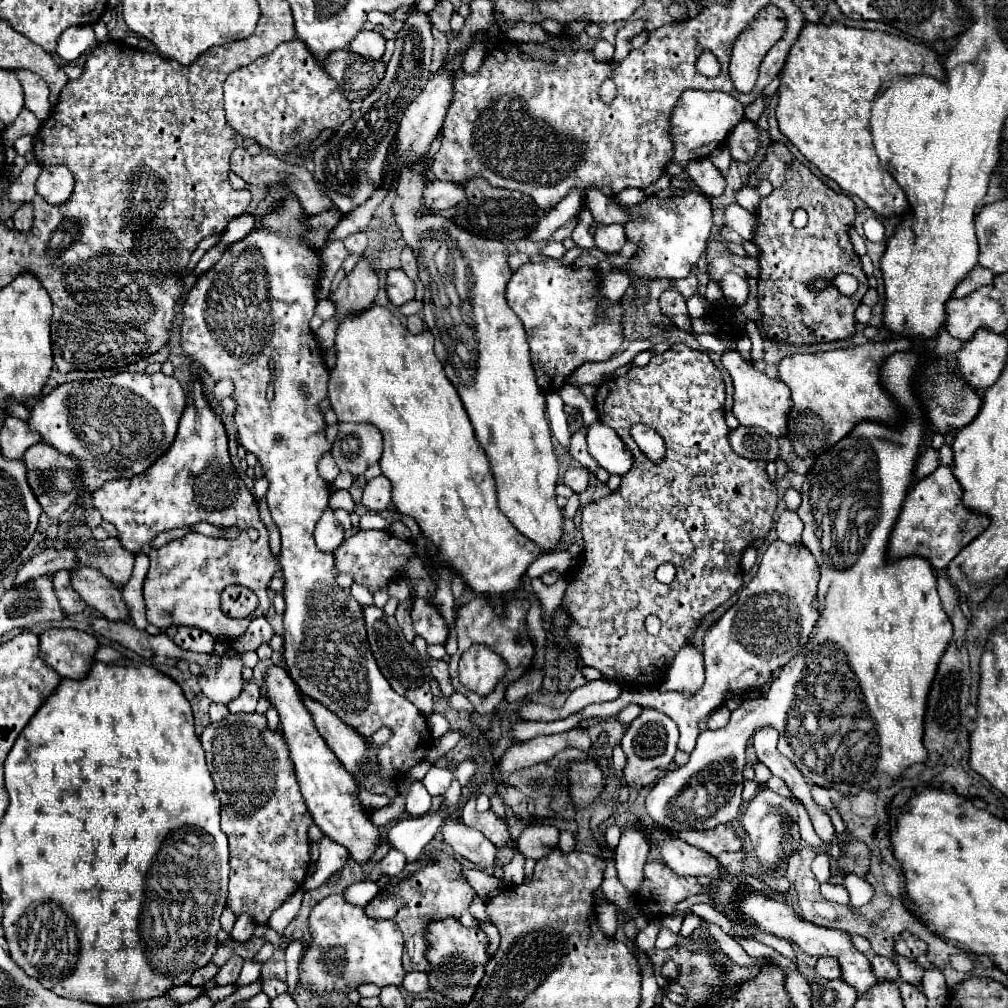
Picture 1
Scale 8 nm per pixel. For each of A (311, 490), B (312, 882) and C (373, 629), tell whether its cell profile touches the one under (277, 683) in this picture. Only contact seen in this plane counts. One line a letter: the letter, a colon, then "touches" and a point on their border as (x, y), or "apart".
A: touches (292, 679)
B: touches (339, 843)
C: apart

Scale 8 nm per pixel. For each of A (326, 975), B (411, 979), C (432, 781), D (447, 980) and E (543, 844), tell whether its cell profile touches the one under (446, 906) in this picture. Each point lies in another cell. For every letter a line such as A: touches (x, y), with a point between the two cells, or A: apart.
A: touches (398, 929)
B: touches (417, 971)
C: apart
D: touches (427, 937)
E: apart

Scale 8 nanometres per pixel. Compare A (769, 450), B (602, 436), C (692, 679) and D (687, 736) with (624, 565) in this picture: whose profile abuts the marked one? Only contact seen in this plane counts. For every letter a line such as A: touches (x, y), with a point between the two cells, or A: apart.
A: touches (741, 455)
B: touches (622, 441)
C: touches (671, 663)
D: touches (639, 688)

